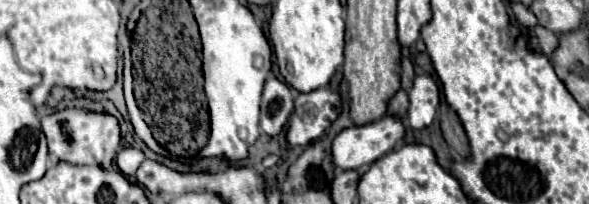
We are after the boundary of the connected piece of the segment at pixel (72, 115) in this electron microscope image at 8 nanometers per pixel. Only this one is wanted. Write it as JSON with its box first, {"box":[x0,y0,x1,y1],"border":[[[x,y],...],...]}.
{"box":[41,110,121,168],"border":[[[63,110],[55,112],[51,116],[45,116],[41,120],[43,134],[49,142],[49,158],[53,162],[65,160],[69,164],[101,164],[109,168],[113,164],[113,158],[117,150],[121,148],[121,132],[119,124],[113,116],[107,114],[91,114],[83,110]]]}

